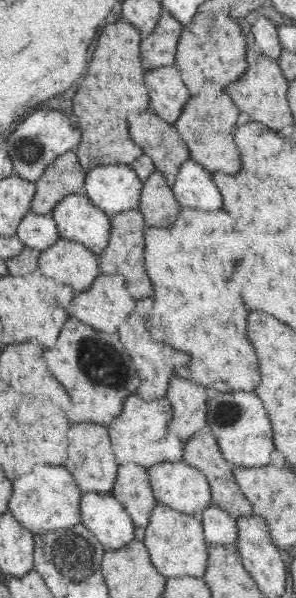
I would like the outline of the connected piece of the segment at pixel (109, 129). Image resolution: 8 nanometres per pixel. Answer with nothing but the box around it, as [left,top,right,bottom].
[73,21,149,172]

